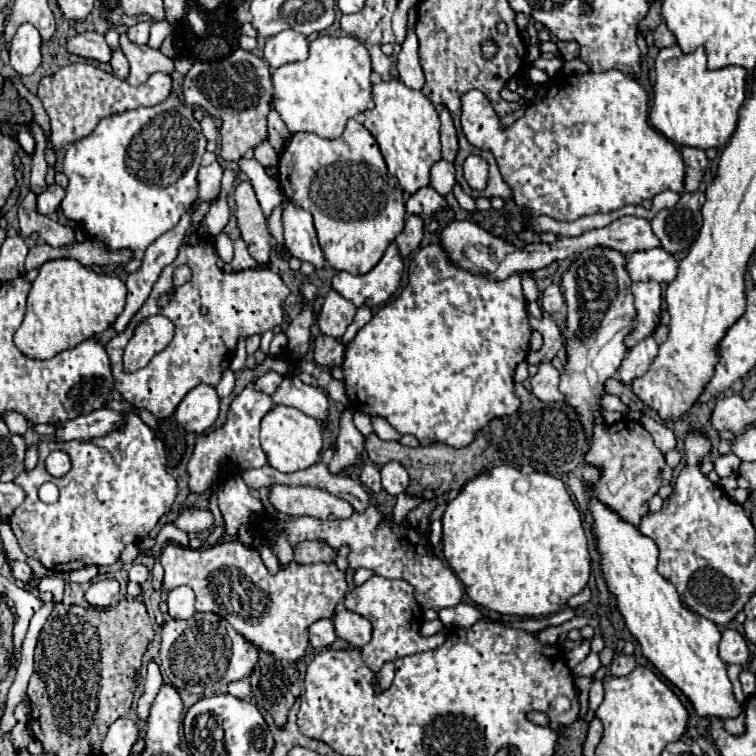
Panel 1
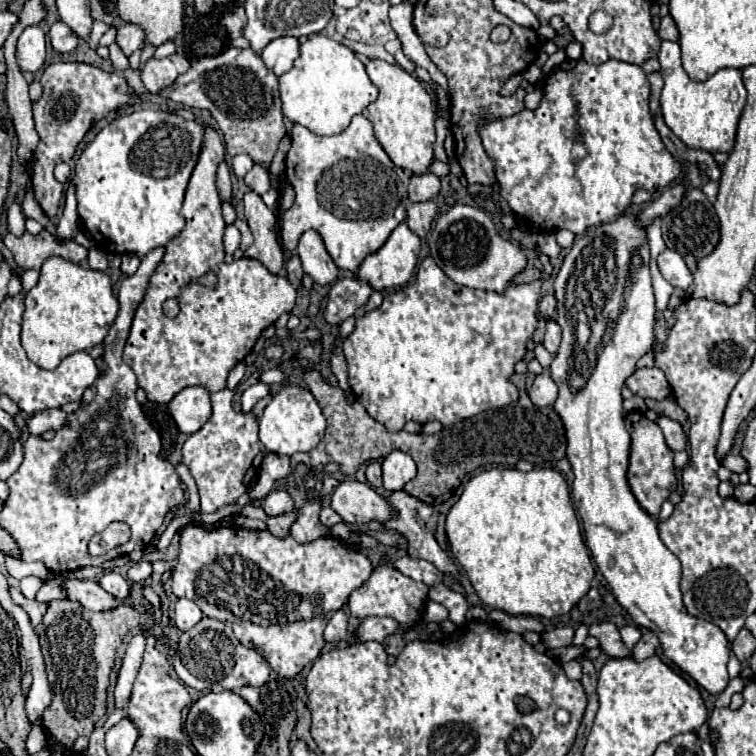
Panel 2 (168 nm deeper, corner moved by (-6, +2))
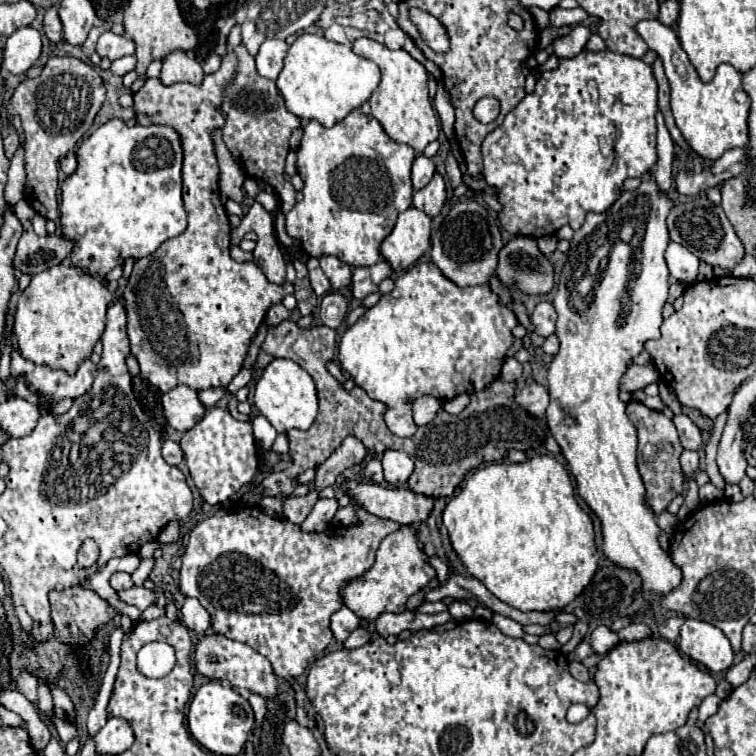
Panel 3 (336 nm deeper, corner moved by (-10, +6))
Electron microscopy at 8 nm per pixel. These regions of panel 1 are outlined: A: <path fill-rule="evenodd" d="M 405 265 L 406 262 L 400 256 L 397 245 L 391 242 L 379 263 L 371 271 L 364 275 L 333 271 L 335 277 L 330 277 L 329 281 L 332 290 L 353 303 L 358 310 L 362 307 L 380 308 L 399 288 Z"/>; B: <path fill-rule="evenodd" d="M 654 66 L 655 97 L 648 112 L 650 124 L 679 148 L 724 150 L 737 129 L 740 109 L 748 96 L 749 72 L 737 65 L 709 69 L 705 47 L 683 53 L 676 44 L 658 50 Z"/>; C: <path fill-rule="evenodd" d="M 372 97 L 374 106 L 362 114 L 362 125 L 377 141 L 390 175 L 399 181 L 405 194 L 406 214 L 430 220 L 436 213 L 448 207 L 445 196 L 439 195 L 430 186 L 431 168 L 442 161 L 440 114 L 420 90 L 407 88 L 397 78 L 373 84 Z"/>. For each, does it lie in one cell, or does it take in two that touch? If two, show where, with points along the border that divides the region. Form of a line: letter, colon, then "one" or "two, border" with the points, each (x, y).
A: one
B: one
C: two, border (429, 186), (423, 186), (405, 197)

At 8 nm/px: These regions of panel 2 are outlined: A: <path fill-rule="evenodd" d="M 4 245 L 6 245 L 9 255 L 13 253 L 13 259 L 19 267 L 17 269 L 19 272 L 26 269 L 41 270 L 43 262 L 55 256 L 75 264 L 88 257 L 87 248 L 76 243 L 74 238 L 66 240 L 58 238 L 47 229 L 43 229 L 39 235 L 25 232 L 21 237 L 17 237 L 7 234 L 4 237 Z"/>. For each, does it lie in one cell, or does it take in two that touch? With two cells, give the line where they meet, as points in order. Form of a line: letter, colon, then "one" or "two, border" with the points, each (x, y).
A: one

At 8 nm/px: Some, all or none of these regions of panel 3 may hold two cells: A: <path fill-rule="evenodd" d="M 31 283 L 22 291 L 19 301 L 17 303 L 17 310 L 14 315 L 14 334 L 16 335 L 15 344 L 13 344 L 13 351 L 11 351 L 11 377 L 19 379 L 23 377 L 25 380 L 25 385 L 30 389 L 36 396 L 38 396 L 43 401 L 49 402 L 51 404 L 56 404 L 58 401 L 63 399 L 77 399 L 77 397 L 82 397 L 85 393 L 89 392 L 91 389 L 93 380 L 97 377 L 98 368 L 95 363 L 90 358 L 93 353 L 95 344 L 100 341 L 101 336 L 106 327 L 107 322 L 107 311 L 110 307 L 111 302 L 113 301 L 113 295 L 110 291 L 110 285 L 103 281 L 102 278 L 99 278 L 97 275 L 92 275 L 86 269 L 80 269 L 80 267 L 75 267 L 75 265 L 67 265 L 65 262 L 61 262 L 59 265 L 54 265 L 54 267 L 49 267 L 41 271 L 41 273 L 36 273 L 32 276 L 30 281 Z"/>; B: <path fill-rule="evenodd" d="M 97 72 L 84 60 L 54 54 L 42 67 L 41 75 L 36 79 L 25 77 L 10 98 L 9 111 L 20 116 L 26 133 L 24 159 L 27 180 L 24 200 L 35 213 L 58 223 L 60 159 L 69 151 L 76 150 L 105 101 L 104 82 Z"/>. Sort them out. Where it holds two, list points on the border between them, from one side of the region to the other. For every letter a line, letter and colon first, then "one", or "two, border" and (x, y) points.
A: two, border (15, 342), (18, 350), (29, 360), (68, 372), (74, 371), (85, 358), (88, 359)
B: one

